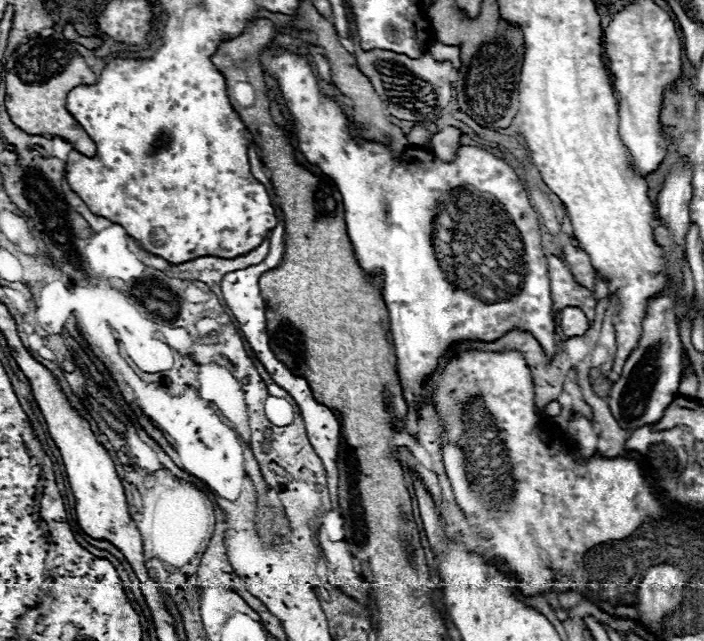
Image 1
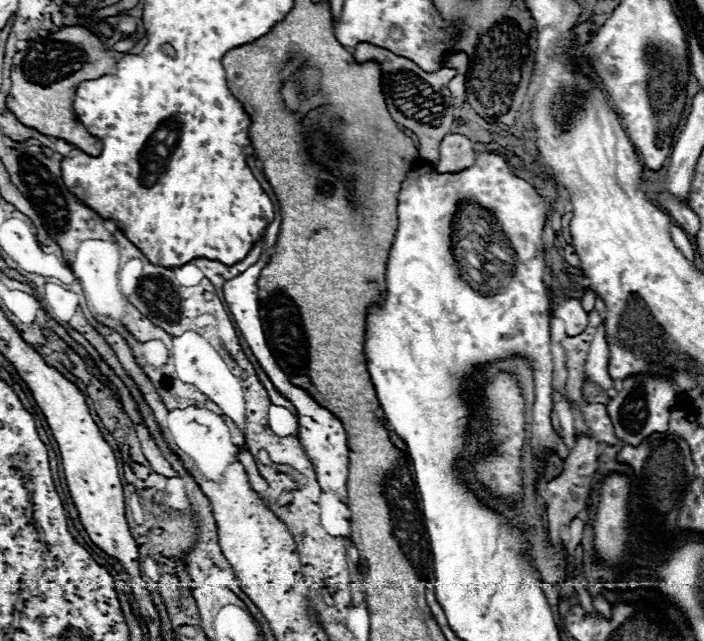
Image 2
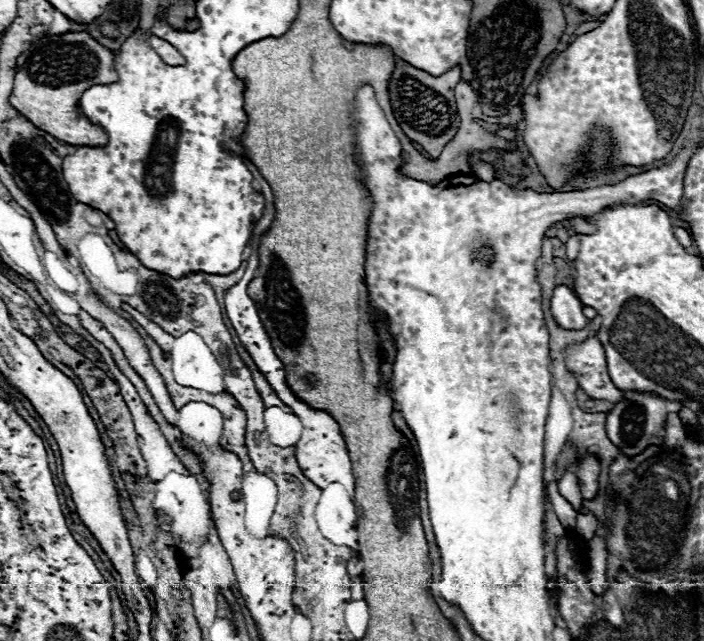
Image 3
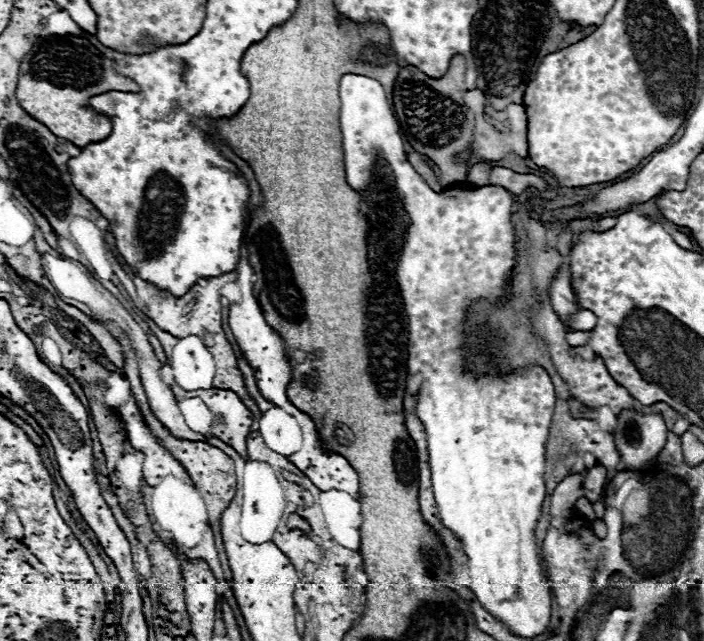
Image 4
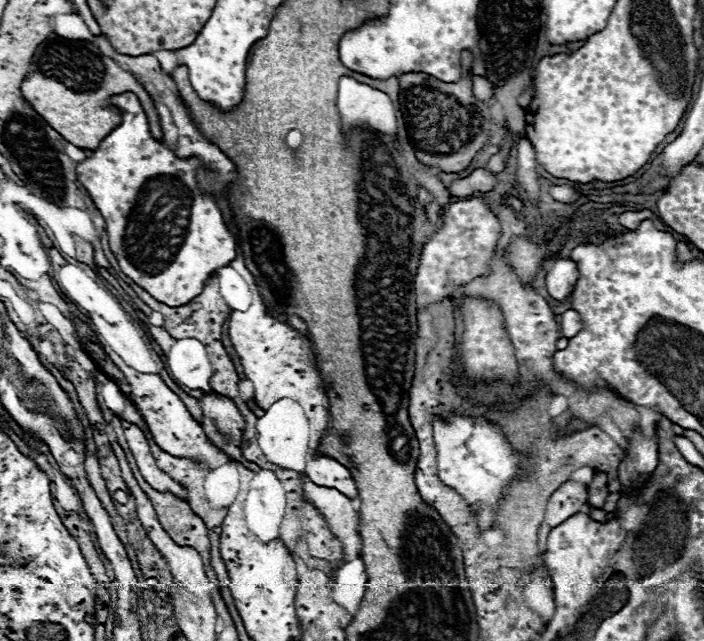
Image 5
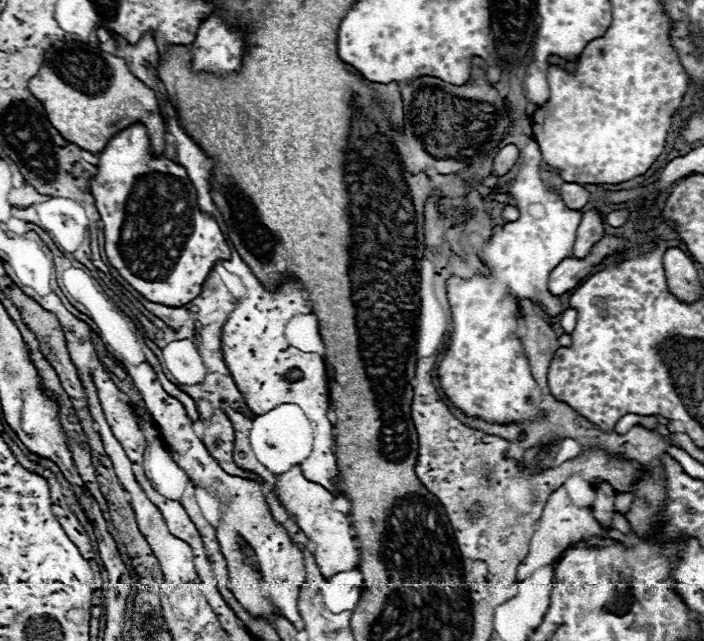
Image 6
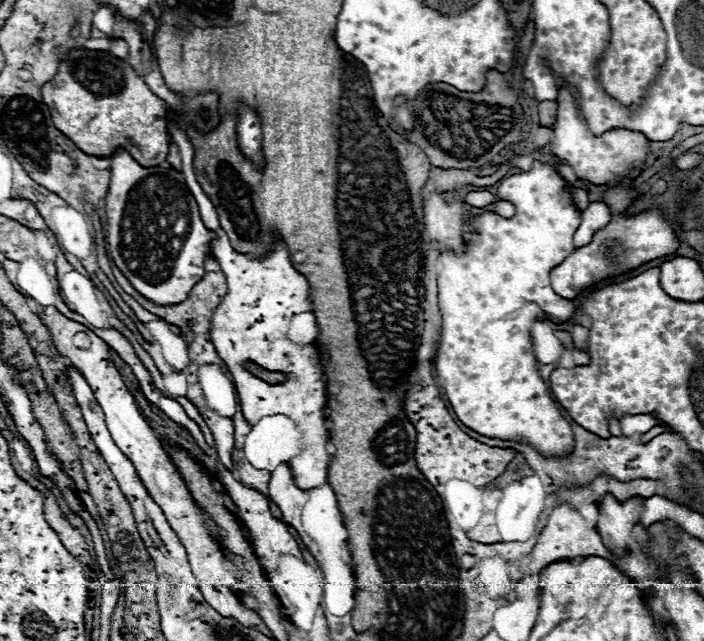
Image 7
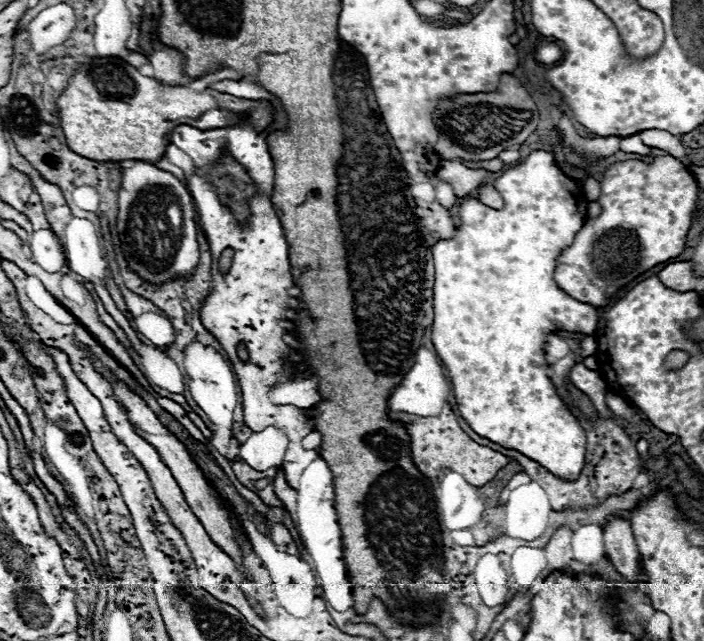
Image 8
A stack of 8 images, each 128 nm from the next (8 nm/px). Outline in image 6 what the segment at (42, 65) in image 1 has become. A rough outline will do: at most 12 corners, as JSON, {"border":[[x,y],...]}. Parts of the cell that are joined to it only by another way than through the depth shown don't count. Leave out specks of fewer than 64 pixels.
{"border":[[84,42],[44,56],[28,88],[68,142],[102,152],[140,122],[152,154],[156,92]]}

